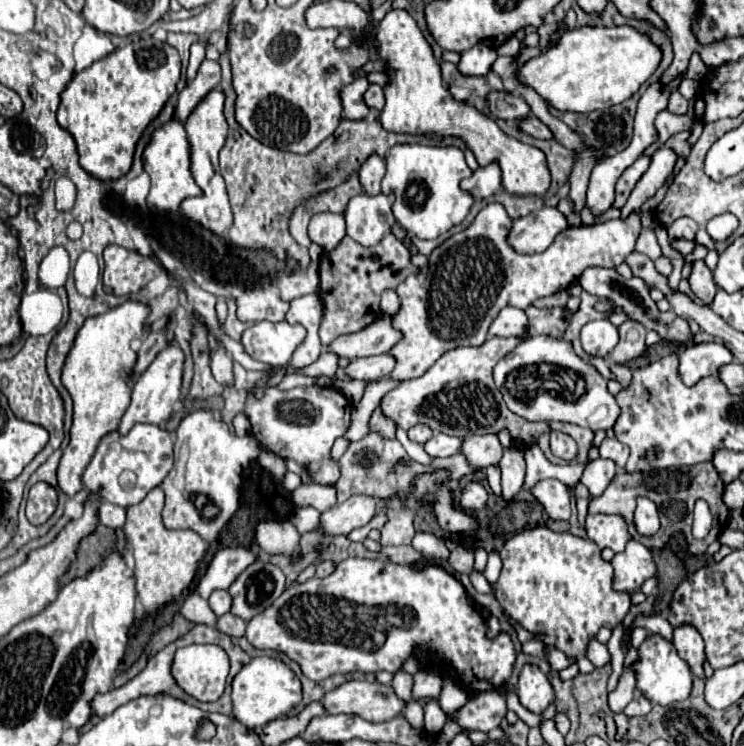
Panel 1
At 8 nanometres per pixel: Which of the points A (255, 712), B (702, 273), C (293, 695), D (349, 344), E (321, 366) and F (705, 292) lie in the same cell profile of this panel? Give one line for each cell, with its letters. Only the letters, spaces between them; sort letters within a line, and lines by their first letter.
A C
B F
D
E

